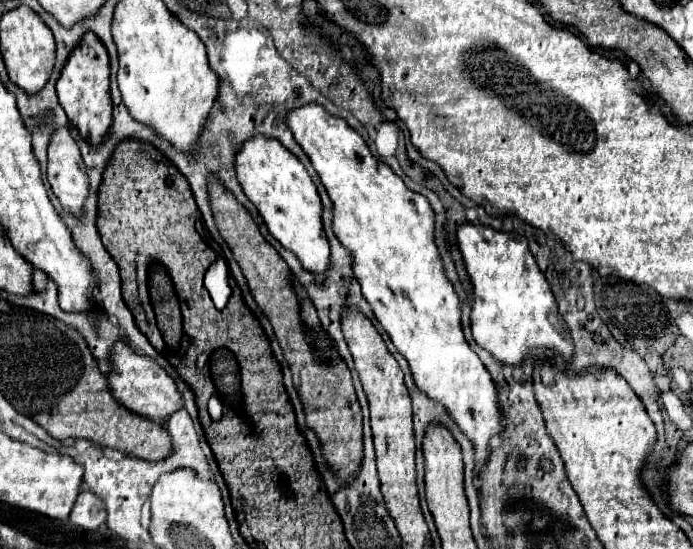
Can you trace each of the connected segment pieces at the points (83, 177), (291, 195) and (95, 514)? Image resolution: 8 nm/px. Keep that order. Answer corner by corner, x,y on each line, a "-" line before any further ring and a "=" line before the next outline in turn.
57,128
47,148
47,180
59,202
79,214
87,198
87,174
71,130
=
253,136
247,140
235,156
237,180
247,198
257,206
269,232
291,250
307,270
321,282
327,274
329,242
321,224
321,200
313,180
307,176
305,166
279,142
267,136
=
85,490
75,502
69,522
85,530
97,530
105,526
105,504
101,504
101,498
95,496
91,490

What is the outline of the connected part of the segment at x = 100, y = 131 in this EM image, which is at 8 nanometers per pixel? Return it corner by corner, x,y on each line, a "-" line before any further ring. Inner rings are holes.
85,32
81,44
73,48
65,68
57,80
57,96
71,124
75,124
85,140
101,144
111,124
111,94
109,94
109,56
101,40
93,32

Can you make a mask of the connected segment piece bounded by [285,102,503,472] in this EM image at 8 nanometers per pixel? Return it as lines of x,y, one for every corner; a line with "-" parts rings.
311,102
295,108
293,112
289,112
289,116
285,116
285,122
297,138
297,144
309,156
311,164
315,164
315,172
329,192
329,200
333,202
333,232
339,236
339,242
345,246
345,250
349,250
349,254
353,256
353,274
361,284
365,300
371,304
391,342
407,358
419,390
423,390
431,400
441,402
455,418
461,432
475,444
475,470
479,472
489,456
489,438
499,434
503,428
501,412
497,406
495,384
483,362
463,336
461,302
451,282
445,278
443,262
433,240
435,214
431,210
431,204
419,192
409,190
385,162
379,162
369,152
359,132
355,132
343,118
329,114
323,106

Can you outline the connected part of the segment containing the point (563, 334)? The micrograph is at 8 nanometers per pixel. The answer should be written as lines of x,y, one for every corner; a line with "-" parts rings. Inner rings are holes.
467,222
457,228
455,242
473,286
471,332
475,342
511,366
521,364
525,352
533,348
553,348
569,360
573,356
573,340
545,276
529,252
527,240
515,232

